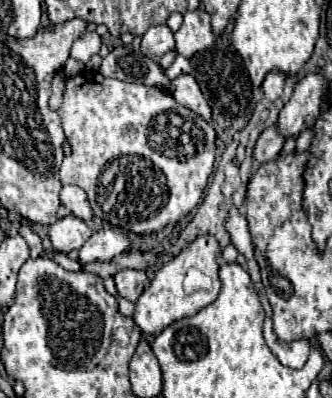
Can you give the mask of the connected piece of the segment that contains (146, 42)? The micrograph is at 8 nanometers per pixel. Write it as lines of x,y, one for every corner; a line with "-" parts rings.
168,25
150,27
142,37
140,51
142,51
142,55
146,55
154,61
158,61
164,53
168,53
172,49
174,49
174,33
170,31

